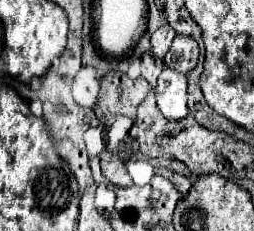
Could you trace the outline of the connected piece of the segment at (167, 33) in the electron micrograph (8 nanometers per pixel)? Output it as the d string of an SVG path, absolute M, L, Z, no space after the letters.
M167 25L159 27L159 29L151 35L151 47L153 47L155 59L163 59L163 57L165 57L165 53L167 53L169 47L171 47L173 37L175 37L175 31L171 31L171 27L167 27Z

